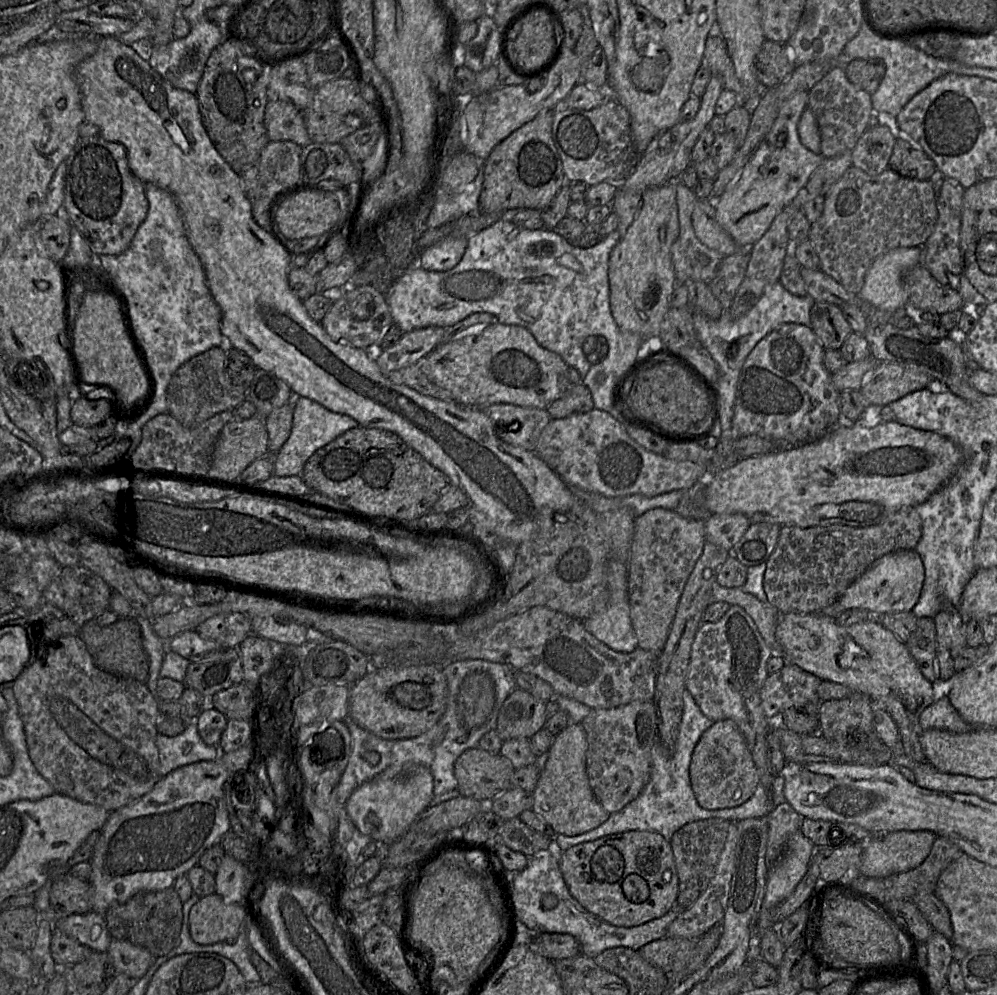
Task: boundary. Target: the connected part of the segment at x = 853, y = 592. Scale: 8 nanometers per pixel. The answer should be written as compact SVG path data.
M915 549L897 550L878 558L833 603L820 612L837 618L843 611L863 608L879 617L887 613L912 611L917 604L924 583L924 565Z

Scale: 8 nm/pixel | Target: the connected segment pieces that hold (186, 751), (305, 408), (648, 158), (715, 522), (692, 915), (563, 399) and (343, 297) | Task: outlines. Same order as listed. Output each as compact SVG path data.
M188 720L184 731L177 736L171 737L158 733L156 746L161 776L181 766L211 761L220 755L220 749L217 746L208 745L202 740L195 720Z
M294 396L294 414L289 438L273 456L274 475L279 477L301 475L308 459L320 448L352 428L360 427L352 417L332 412L309 398Z
M711 75L705 92L701 97L701 105L697 114L688 121L680 121L674 126L658 133L648 145L630 175L617 184L622 190L645 190L650 187L661 186L671 181L679 182L680 175L690 165L692 149L700 133L709 126L710 121L716 115L715 106L723 90L721 79Z
M732 513L713 514L704 524L706 542L729 551L745 534L751 522L741 513Z
M736 822L730 824L723 850L719 855L714 875L703 893L694 904L682 910L677 918L671 922L667 930L667 937L693 939L702 936L711 927L721 924L724 917L730 893L730 884L734 870L734 851L736 844Z
M582 383L570 385L565 393L546 409L551 419L562 419L575 413L587 413L594 409L591 392Z
M371 285L349 286L342 289L334 295L333 305L321 322L333 341L361 349L380 343L381 338L392 324L393 319L385 295Z

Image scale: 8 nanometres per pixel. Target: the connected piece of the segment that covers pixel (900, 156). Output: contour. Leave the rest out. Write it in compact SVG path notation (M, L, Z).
M904 135L896 137L889 168L914 180L929 180L937 169L931 157Z

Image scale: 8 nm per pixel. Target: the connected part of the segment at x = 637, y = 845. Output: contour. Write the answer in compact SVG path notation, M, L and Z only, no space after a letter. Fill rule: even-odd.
M631 830L583 842L565 850L560 870L571 895L590 913L619 927L634 927L664 916L676 905L678 874L671 844L661 834Z

